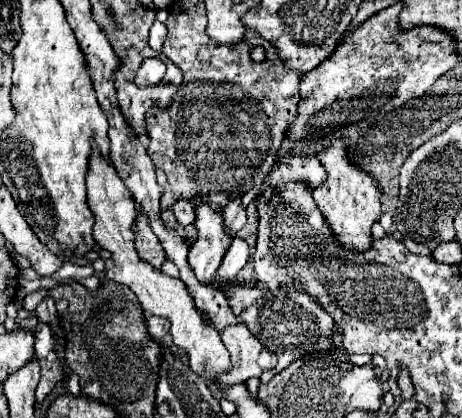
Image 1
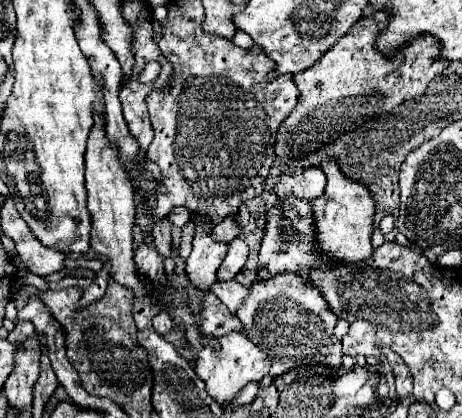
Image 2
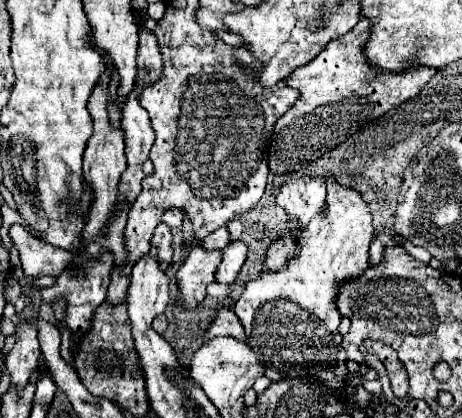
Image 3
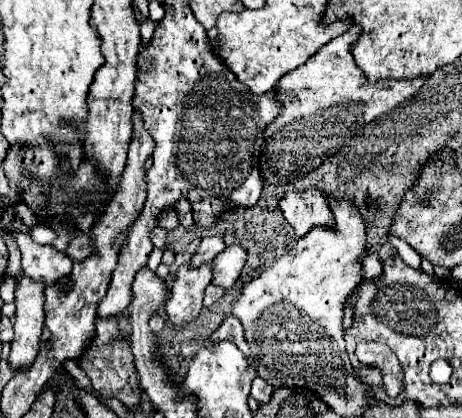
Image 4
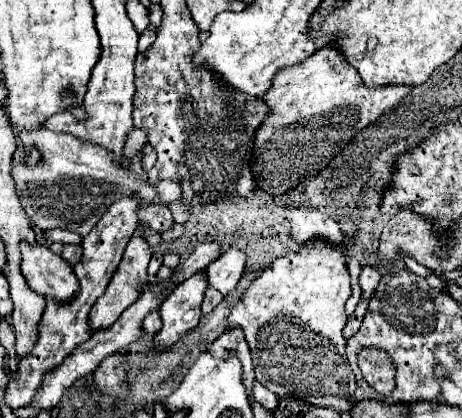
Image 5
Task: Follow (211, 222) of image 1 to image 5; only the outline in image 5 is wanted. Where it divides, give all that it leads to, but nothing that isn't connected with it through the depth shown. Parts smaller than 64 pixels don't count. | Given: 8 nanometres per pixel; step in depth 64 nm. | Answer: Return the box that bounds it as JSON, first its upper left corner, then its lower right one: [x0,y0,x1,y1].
[156,270,206,348]

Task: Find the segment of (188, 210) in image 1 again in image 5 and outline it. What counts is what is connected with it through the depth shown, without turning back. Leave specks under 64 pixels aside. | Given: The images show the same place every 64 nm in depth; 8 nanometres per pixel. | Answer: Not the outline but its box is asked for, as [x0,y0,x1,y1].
[140,204,174,232]

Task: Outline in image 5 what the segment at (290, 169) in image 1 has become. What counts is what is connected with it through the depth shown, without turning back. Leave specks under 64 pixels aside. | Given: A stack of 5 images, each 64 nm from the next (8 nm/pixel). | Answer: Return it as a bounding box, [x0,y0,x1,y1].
[284,204,342,244]

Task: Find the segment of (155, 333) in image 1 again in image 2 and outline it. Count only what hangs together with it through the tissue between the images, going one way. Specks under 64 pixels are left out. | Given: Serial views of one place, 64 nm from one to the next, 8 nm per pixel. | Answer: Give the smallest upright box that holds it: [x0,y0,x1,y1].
[152,312,172,336]

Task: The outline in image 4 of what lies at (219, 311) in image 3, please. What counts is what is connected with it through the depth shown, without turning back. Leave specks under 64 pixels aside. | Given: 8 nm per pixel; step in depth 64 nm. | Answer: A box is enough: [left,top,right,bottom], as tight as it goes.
[206,314,252,358]

